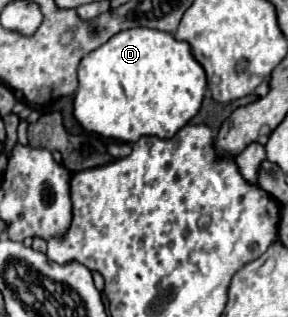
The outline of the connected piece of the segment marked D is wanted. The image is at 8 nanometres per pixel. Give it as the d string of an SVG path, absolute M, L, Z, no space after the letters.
M131 28L87 54L79 64L73 114L87 132L127 144L143 136L173 138L199 112L207 80L187 42L153 28Z

